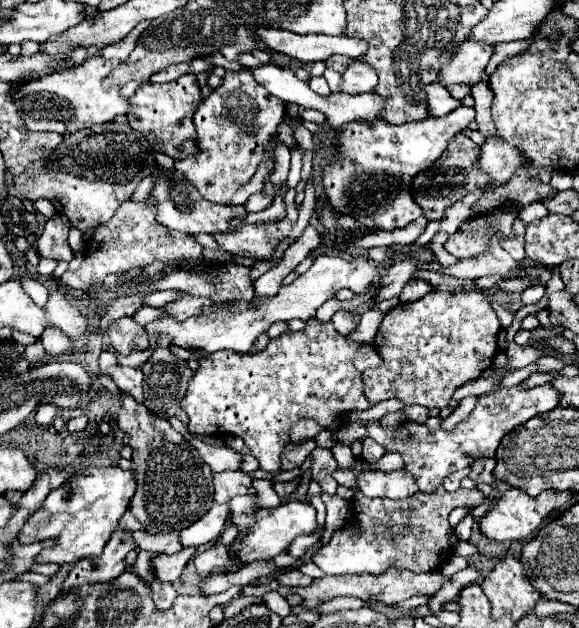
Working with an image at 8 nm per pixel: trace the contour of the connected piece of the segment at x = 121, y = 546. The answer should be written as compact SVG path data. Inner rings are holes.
M118 528L114 536L110 536L108 544L104 546L104 554L98 558L84 558L78 560L64 586L62 592L70 592L82 584L96 584L96 582L110 582L126 570L126 556L130 550L136 548L132 532Z

